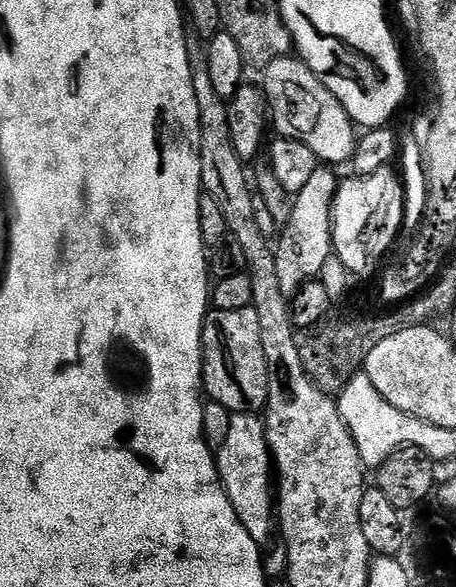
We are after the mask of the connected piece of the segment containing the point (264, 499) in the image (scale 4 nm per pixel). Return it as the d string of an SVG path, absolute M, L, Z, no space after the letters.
M258 413L232 414L229 436L217 451L219 479L237 512L237 520L245 524L245 532L253 540L266 544L277 530L277 498L273 493L273 463L267 443L267 424Z

